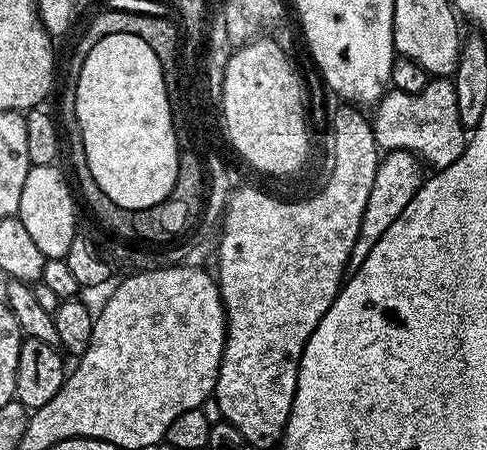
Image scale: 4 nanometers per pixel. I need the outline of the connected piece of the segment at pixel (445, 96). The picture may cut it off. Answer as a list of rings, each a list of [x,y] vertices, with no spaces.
[[[428,79],[425,90],[417,94],[388,91],[383,99],[378,101],[377,108],[384,113],[379,112],[373,116],[376,125],[385,123],[387,116],[393,115],[394,112],[396,118],[399,119],[399,125],[395,128],[395,136],[387,140],[388,149],[414,152],[426,163],[428,160],[429,163],[435,164],[436,169],[449,166],[467,149],[469,136],[457,114],[457,94],[454,83],[450,79]]]

